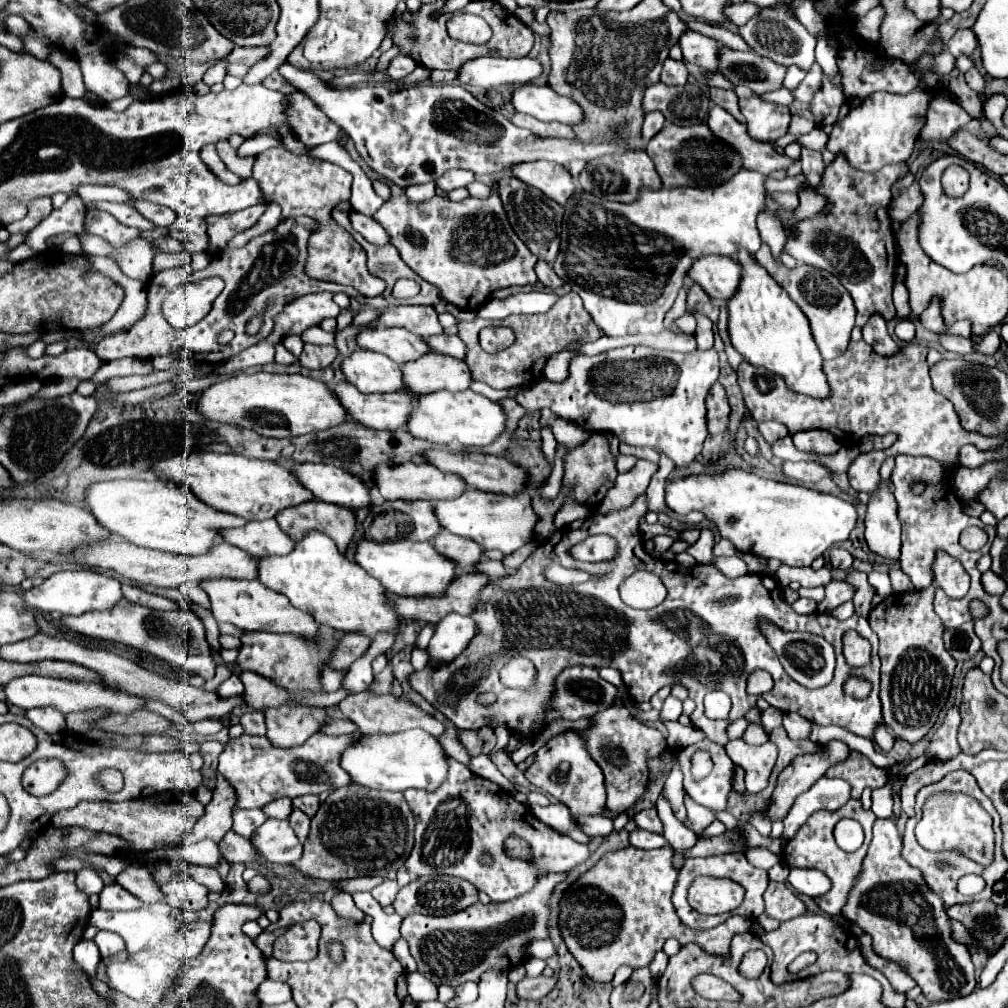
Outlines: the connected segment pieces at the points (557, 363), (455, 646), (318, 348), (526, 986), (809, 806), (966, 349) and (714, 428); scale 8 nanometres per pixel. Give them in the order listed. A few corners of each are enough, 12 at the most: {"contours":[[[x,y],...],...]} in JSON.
{"contours":[[[572,351],[552,355],[543,378],[552,382],[568,377]],[[448,615],[428,645],[428,667],[462,655],[478,627]],[[304,345],[300,365],[330,367],[338,349],[332,345]],[[524,977],[518,997],[542,999],[558,983],[556,977]],[[818,779],[784,819],[784,839],[818,809],[850,799],[842,779]],[[940,333],[944,349],[962,353],[976,351],[972,339],[946,337]],[[716,383],[708,397],[708,431],[726,433],[730,405]]]}

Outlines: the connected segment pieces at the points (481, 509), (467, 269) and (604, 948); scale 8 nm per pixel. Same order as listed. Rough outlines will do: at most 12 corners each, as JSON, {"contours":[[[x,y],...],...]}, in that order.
{"contours":[[[528,493],[438,501],[446,531],[506,555],[534,539]],[[500,197],[388,199],[372,217],[446,303],[536,283]],[[630,845],[580,877],[560,929],[592,981],[648,967],[670,937],[728,955],[738,915],[684,927],[672,847]]]}

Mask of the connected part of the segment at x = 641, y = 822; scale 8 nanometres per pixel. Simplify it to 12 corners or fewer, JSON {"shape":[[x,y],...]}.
{"shape":[[654,807],[640,811],[638,827],[662,833],[662,821]]}

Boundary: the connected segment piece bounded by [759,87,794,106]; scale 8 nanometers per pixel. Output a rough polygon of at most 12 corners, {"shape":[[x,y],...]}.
{"shape":[[785,87],[759,97],[786,106],[794,101],[791,91]]}

